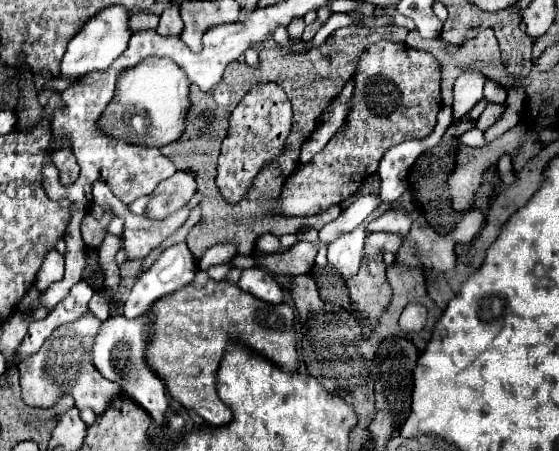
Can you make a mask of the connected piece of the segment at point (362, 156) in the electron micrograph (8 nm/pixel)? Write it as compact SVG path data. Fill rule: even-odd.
M378 41L362 51L352 81L354 95L350 99L350 113L342 125L344 129L310 163L300 163L294 175L284 181L280 195L272 201L274 213L304 217L340 205L348 195L358 191L364 177L378 169L378 161L386 149L412 139L422 141L434 131L442 97L440 65L432 53L412 49L406 43Z

